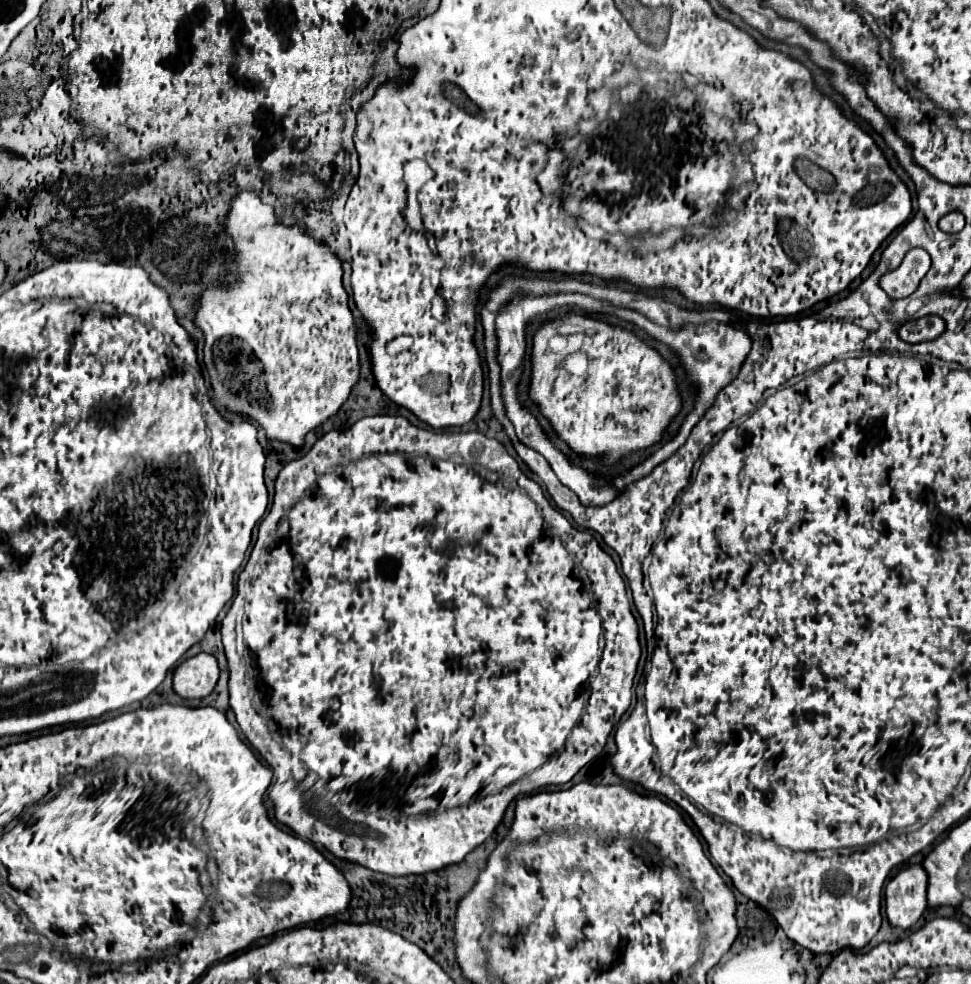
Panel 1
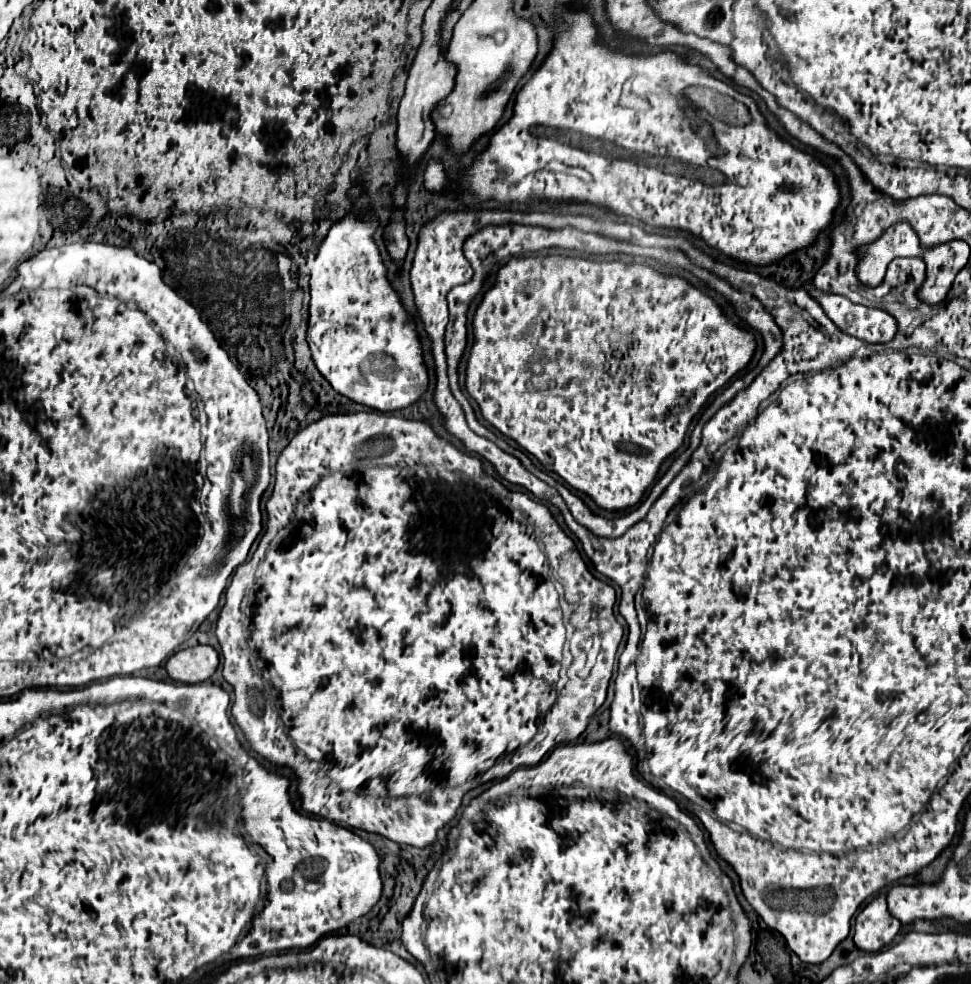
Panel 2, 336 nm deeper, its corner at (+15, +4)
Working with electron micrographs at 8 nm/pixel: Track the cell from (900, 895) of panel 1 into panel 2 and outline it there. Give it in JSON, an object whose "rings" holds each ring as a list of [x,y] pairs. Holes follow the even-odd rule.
{"rings":[[[881,894],[857,914],[853,942],[859,950],[879,952],[881,948],[891,944],[899,928],[901,924],[895,922],[895,918],[889,914],[885,906],[885,896]]]}

